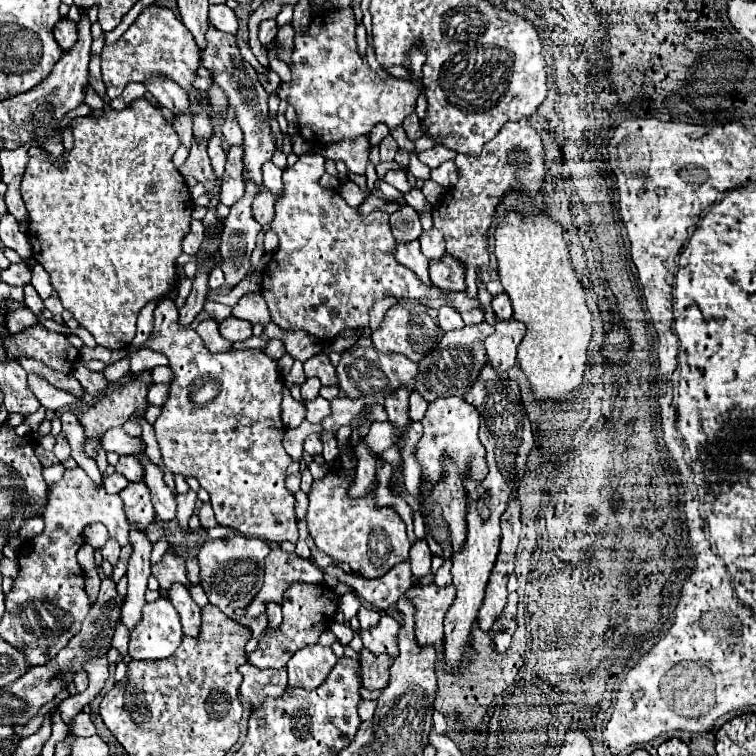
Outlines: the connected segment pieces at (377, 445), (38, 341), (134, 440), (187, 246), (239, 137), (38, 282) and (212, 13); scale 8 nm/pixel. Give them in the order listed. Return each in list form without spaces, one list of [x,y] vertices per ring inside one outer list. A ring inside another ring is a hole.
[[[375,421],[369,429],[369,433],[365,435],[363,443],[373,457],[379,457],[385,449],[391,447],[391,439],[395,439],[395,431],[393,431],[391,423],[389,421],[385,421],[385,423]]]
[[[39,323],[27,331],[9,335],[3,347],[7,359],[19,361],[21,357],[33,357],[61,373],[71,373],[71,367],[75,367],[79,357],[79,351],[61,333],[47,331]]]
[[[113,427],[101,435],[101,445],[109,453],[133,455],[139,447],[143,447],[143,441],[139,437],[129,437],[121,427]]]
[[[193,219],[189,235],[183,239],[183,253],[195,255],[199,251],[199,247],[201,247],[203,239],[205,239],[205,227],[203,227],[203,223],[199,219]]]
[[[233,115],[227,117],[227,123],[223,123],[223,139],[227,141],[227,145],[241,145],[243,143],[243,133],[239,129],[239,125],[235,123]]]
[[[35,265],[31,271],[33,271],[31,285],[33,285],[33,287],[35,287],[35,291],[39,293],[39,297],[41,297],[41,299],[51,297],[53,287],[51,287],[51,277],[49,277],[49,273],[47,273],[41,265]]]
[[[211,5],[209,9],[209,23],[225,33],[237,33],[237,17],[235,11],[231,11],[227,5]]]

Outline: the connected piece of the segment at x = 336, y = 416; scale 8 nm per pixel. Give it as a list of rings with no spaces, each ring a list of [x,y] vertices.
[[[335,397],[331,401],[331,415],[321,421],[321,427],[323,427],[323,431],[321,431],[323,455],[325,455],[327,463],[331,463],[339,455],[337,441],[335,441],[337,429],[343,427],[343,425],[349,425],[351,419],[361,409],[363,409],[363,401],[355,401],[355,399],[347,399],[347,397]]]

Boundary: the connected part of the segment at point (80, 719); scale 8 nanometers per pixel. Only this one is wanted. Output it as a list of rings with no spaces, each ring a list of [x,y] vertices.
[[[79,713],[75,717],[75,721],[71,721],[71,731],[79,737],[89,737],[89,735],[95,735],[95,725],[91,721],[91,715],[87,713]]]

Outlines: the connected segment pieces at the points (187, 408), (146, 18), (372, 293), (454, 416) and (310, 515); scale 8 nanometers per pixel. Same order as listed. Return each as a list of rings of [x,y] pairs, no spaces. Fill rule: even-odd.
[[[161,299],[157,309],[155,309],[155,327],[151,337],[140,345],[137,350],[142,348],[153,349],[159,353],[165,353],[169,357],[169,367],[175,373],[173,383],[169,385],[169,399],[167,403],[163,403],[161,407],[161,415],[155,421],[155,437],[159,443],[161,453],[169,453],[169,455],[161,455],[165,467],[173,473],[173,475],[183,475],[183,477],[195,477],[199,481],[199,485],[209,493],[211,497],[211,505],[215,511],[215,519],[219,521],[219,525],[229,525],[235,527],[239,533],[249,535],[249,537],[259,537],[259,539],[267,539],[267,541],[275,541],[275,543],[283,543],[283,541],[291,541],[297,543],[299,539],[299,531],[297,531],[297,519],[295,519],[295,509],[293,509],[293,495],[285,489],[285,469],[291,463],[289,453],[283,447],[283,437],[285,437],[285,427],[281,421],[281,389],[283,389],[283,381],[279,377],[277,371],[277,363],[261,349],[239,349],[239,351],[229,351],[229,353],[209,353],[203,347],[203,341],[199,339],[199,335],[195,333],[195,329],[191,327],[179,327],[177,325],[177,309],[175,303],[171,299]]]
[[[159,5],[145,7],[139,13],[139,17],[129,25],[129,29],[121,35],[121,39],[113,45],[105,45],[101,51],[101,73],[109,99],[119,97],[127,83],[131,81],[143,83],[153,77],[167,77],[175,81],[179,87],[183,87],[189,95],[195,95],[197,99],[197,89],[193,87],[193,81],[197,79],[197,67],[199,47],[191,31],[169,7]]]
[[[305,153],[293,167],[283,171],[283,191],[275,203],[275,217],[271,229],[279,237],[279,249],[263,273],[261,295],[267,301],[271,319],[283,331],[305,331],[317,339],[335,339],[345,329],[361,329],[369,325],[369,309],[375,301],[393,295],[397,299],[435,299],[441,289],[423,287],[417,275],[395,261],[395,239],[389,229],[389,215],[373,211],[367,217],[357,215],[345,199],[331,189],[319,185],[325,169],[325,157],[319,153]]]
[[[450,396],[447,399],[439,397],[433,403],[429,403],[427,413],[423,417],[423,437],[415,445],[415,459],[421,467],[423,479],[429,485],[437,485],[439,479],[443,479],[443,457],[449,457],[463,479],[469,479],[473,483],[481,483],[487,475],[487,461],[485,461],[485,447],[481,445],[477,431],[480,426],[480,414],[477,407],[467,403],[461,397]],[[455,431],[461,431],[457,435]]]
[[[343,469],[327,473],[327,477],[313,481],[309,491],[309,509],[307,509],[307,527],[319,547],[333,561],[349,563],[353,573],[365,579],[383,577],[391,567],[403,563],[409,553],[409,539],[405,533],[403,519],[391,507],[377,509],[373,495],[357,501],[345,501],[347,487],[353,481],[353,475]]]

